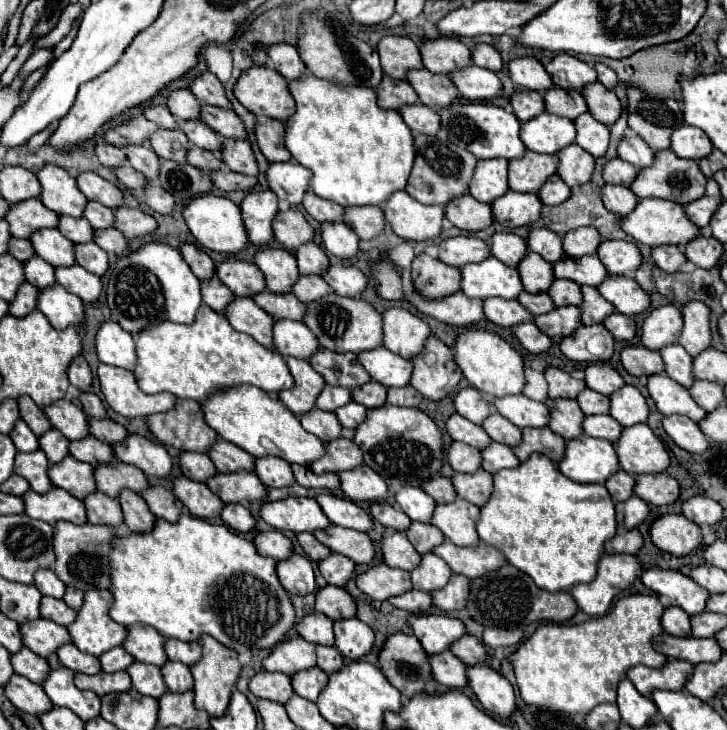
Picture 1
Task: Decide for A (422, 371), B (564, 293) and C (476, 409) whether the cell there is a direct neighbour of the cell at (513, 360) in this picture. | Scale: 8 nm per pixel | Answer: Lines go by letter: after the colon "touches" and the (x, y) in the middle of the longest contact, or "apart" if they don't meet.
A: touches (457, 364)
B: apart
C: touches (480, 391)

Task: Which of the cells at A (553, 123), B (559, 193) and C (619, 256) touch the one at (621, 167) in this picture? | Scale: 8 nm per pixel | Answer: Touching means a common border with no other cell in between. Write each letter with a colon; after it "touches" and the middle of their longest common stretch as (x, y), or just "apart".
A: apart
B: apart
C: apart

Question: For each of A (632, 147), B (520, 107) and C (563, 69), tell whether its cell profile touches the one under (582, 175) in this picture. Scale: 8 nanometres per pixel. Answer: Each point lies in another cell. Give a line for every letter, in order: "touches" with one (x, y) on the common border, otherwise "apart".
A: apart
B: apart
C: apart

